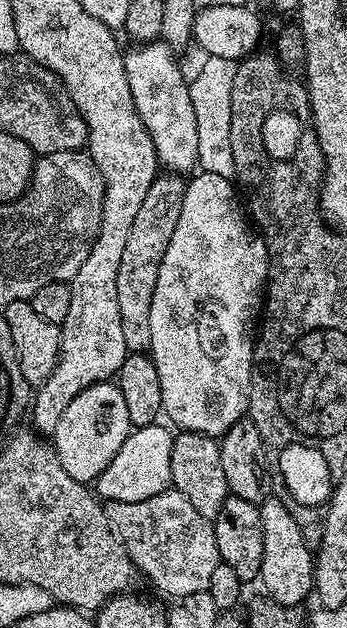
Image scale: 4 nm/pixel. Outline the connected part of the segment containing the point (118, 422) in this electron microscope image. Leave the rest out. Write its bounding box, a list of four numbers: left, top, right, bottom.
[52,382,131,485]

